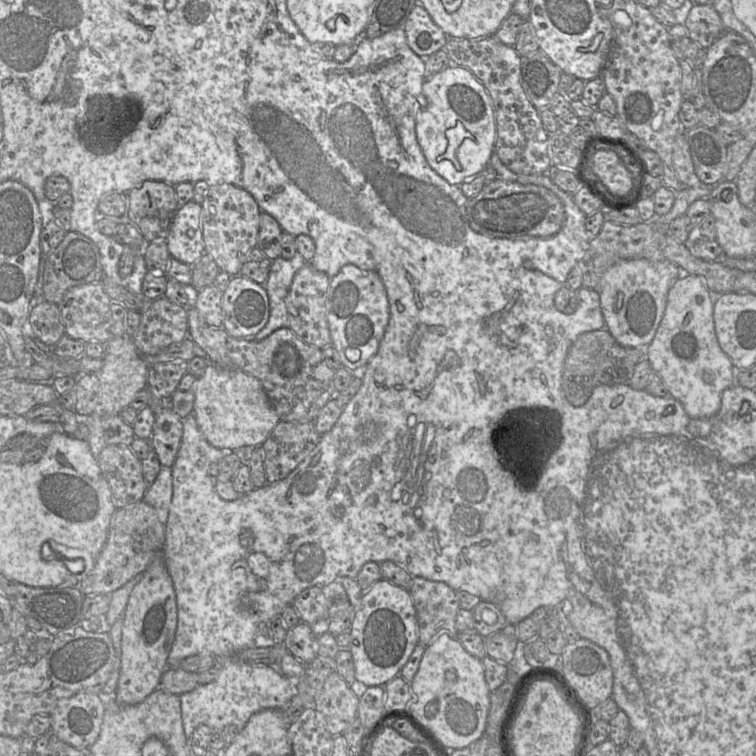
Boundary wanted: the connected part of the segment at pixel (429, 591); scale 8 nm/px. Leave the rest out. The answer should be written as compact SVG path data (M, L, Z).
M413 577L409 593L416 609L418 641L420 644L427 647L441 634L457 637L458 631L455 622L460 604L455 590L443 582Z

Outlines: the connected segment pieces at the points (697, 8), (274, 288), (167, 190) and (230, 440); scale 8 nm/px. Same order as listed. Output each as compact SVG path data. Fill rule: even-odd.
M713 3L694 5L684 24L691 40L709 48L725 31L723 21Z
M298 252L290 259L284 259L280 256L272 260L268 278L263 284L269 298L269 320L264 328L254 335L254 337L243 339L263 340L275 330L287 327L288 312L285 305L285 297L294 275L305 264L306 261Z
M147 180L127 194L126 219L137 226L146 243L166 240L179 208L175 186Z
M209 363L204 373L196 379L193 415L205 439L212 446L219 449L259 447L280 421L261 382L257 378L244 371L219 367L214 363Z

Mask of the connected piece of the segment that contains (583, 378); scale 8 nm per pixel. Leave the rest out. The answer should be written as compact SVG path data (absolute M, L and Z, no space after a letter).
M605 328L582 333L569 348L563 367L563 393L566 400L572 405L580 405L590 396L594 388L601 385L628 385L635 366L643 359L642 349L626 347L616 341L611 333Z

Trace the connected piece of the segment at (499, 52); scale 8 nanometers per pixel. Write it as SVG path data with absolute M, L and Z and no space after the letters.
M494 36L478 39L448 38L442 48L451 63L469 69L484 85L490 95L495 112L496 142L495 152L501 162L512 172L523 175L546 174L552 165L549 151L549 133L546 131L534 105L528 99L522 86L521 57L513 46L506 45Z

